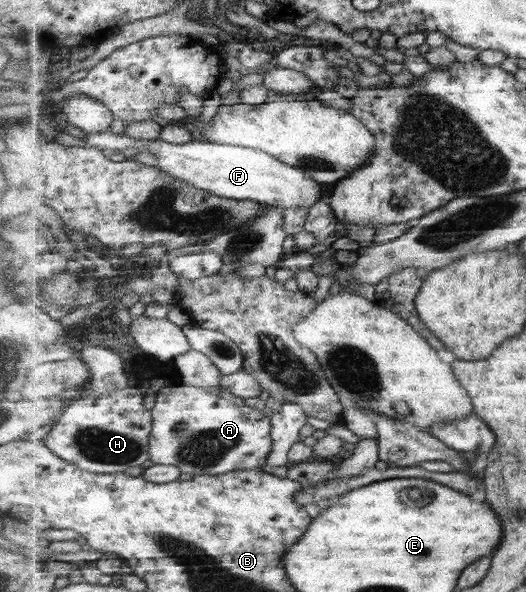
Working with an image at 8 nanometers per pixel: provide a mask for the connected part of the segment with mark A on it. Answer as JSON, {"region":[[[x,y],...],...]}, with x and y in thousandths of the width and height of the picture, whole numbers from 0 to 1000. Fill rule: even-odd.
{"region":[[[317,652],[298,666],[295,679],[295,733],[285,740],[289,784],[333,785],[344,797],[371,802],[413,804],[447,794],[481,794],[508,785],[519,760],[515,738],[517,704],[496,691],[470,686],[464,672],[445,667],[424,652],[376,655],[371,652]]]}

